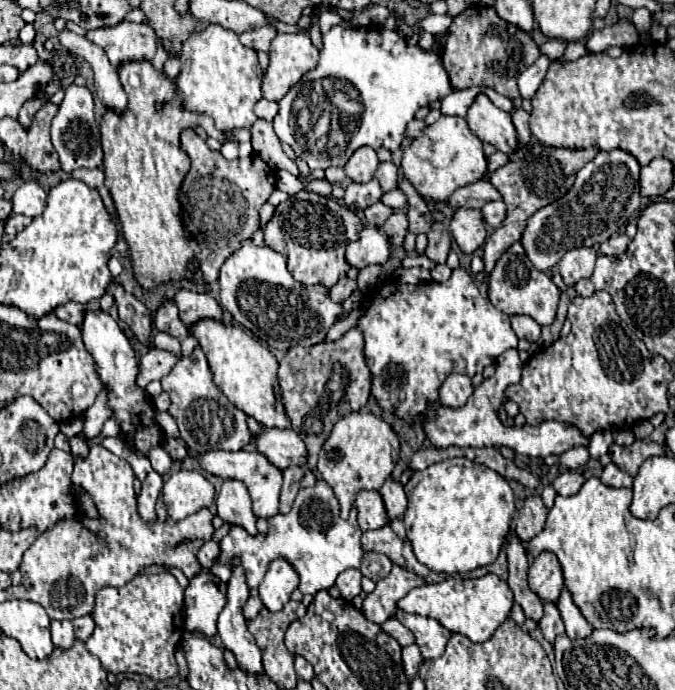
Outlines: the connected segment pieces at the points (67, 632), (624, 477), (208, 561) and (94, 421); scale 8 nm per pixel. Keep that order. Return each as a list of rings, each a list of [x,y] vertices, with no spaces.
[[[53,620],[51,622],[51,638],[55,646],[69,648],[75,642],[75,628],[71,620]]]
[[[607,464],[607,466],[603,468],[601,482],[607,484],[607,486],[613,486],[613,488],[621,488],[621,486],[623,486],[623,488],[631,488],[633,478],[631,478],[627,472],[623,472],[621,468],[617,468],[615,464]]]
[[[215,540],[205,542],[205,544],[201,546],[201,550],[199,550],[199,562],[201,562],[201,566],[203,566],[203,568],[209,568],[209,566],[219,558],[219,554],[221,554],[219,542],[215,542]]]
[[[97,398],[95,404],[85,412],[85,424],[83,424],[83,432],[87,438],[95,438],[99,436],[105,420],[111,418],[111,410],[107,406],[105,398]]]

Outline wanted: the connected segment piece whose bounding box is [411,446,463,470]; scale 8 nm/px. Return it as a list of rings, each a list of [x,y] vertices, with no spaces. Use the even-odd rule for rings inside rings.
[[[449,446],[447,450],[439,450],[439,448],[421,448],[419,452],[413,454],[411,458],[411,468],[413,470],[425,470],[427,466],[431,466],[433,462],[441,462],[443,458],[455,458],[461,456],[463,450],[457,446]]]

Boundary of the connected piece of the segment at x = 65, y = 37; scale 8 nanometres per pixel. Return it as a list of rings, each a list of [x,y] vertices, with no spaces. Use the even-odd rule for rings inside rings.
[[[69,30],[59,32],[59,40],[67,50],[81,54],[91,64],[91,68],[95,72],[95,88],[99,92],[101,102],[111,110],[123,112],[127,106],[127,96],[123,92],[123,86],[117,78],[115,68],[109,64],[107,54],[93,42],[85,40],[83,36],[69,32]]]

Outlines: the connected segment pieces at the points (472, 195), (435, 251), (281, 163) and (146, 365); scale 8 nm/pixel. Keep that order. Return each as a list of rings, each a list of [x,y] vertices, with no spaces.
[[[485,180],[457,188],[445,202],[449,208],[481,208],[491,200],[501,200],[501,194]]]
[[[433,222],[431,232],[429,232],[429,244],[425,250],[427,258],[431,258],[437,264],[445,264],[449,248],[451,248],[451,234],[447,226],[441,222]]]
[[[257,118],[249,132],[251,132],[253,150],[255,150],[271,168],[277,168],[277,170],[291,170],[291,162],[293,162],[293,160],[287,158],[285,152],[281,150],[279,138],[277,138],[277,134],[273,132],[271,122]]]
[[[151,350],[149,354],[141,356],[139,360],[139,374],[137,374],[137,386],[145,388],[151,380],[161,380],[177,362],[177,358],[169,352],[155,352]]]

